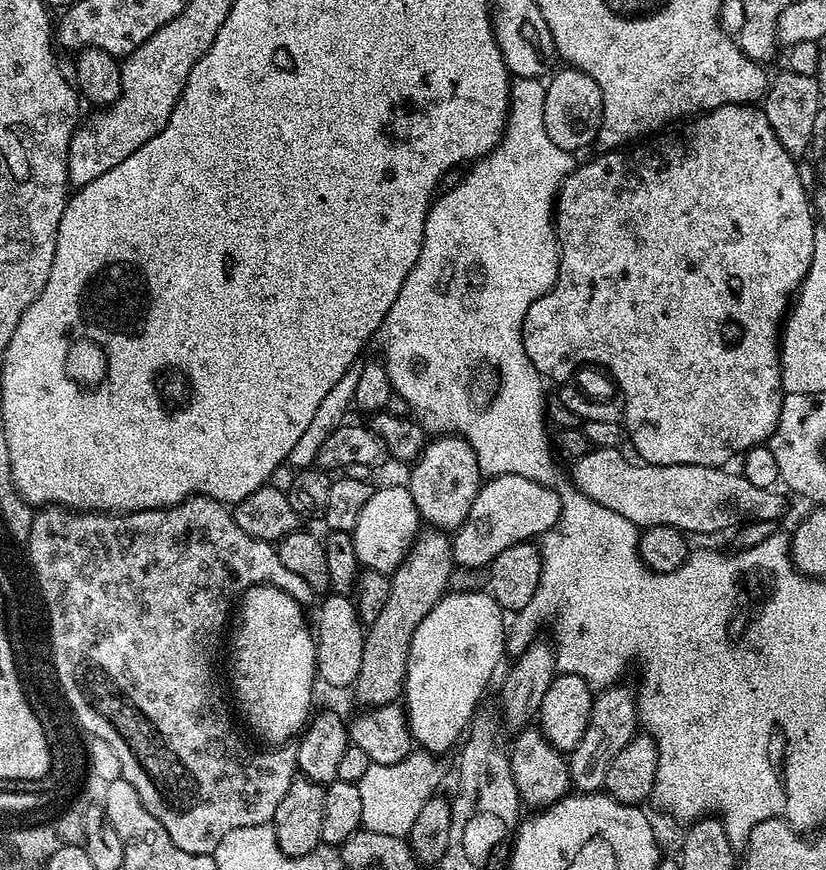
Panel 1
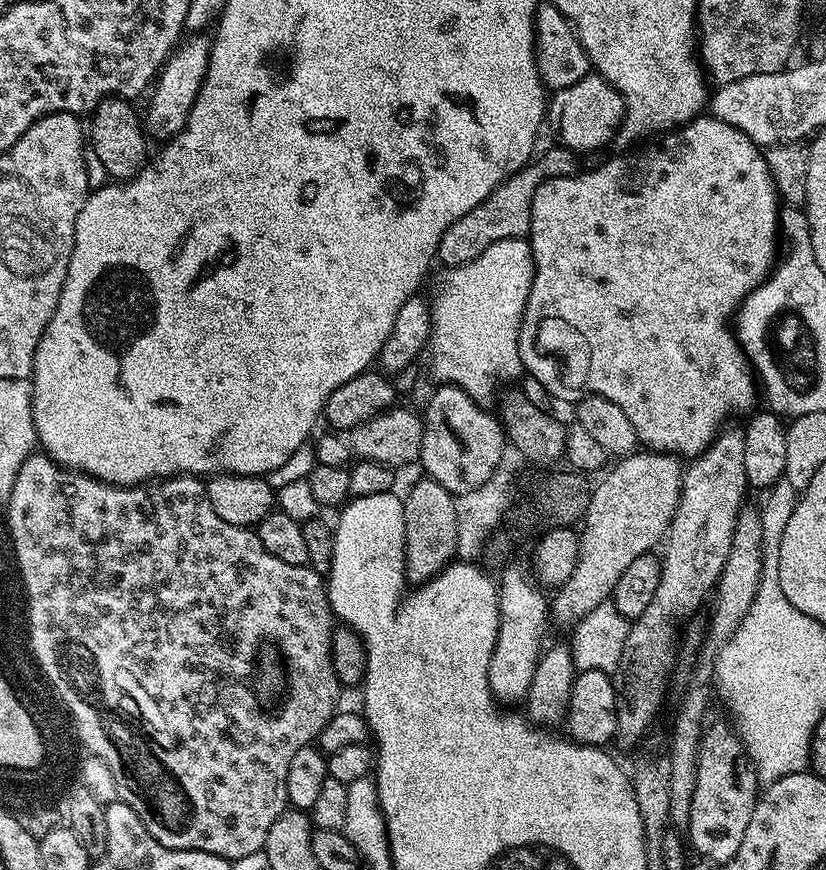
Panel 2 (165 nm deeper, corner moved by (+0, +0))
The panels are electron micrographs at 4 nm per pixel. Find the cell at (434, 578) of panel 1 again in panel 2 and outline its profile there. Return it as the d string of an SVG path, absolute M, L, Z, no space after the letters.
M421 477L403 495L403 524L406 526L404 543L405 577L409 583L427 583L457 555L457 516L455 495L430 477Z

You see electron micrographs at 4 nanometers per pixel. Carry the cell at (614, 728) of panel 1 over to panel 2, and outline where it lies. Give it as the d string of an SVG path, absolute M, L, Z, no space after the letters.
M725 427L709 444L705 452L691 457L692 464L683 469L680 481L680 501L672 515L672 521L664 532L662 563L658 590L654 590L654 599L637 620L631 621L628 637L624 643L624 653L620 659L618 675L618 691L616 694L616 736L624 744L636 744L644 736L644 731L652 722L660 697L666 694L666 670L671 669L674 659L674 628L673 625L683 621L693 610L705 603L709 594L720 581L722 570L726 566L726 558L732 549L732 531L736 518L741 511L740 498L748 484L746 478L746 462L744 461L744 434L739 427Z

